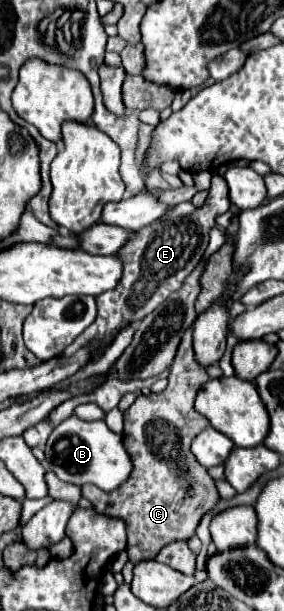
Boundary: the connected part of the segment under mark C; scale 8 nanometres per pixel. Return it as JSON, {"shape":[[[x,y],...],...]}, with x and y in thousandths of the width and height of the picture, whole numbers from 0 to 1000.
{"shape":[[[669,534],[641,550],[620,586],[599,599],[592,632],[570,642],[535,642],[521,648],[493,645],[437,674],[430,717],[472,759],[451,789],[387,809],[317,792],[289,795],[289,812],[310,815],[352,841],[408,845],[444,854],[444,903],[472,923],[486,923],[500,913],[542,913],[599,887],[669,884],[711,845],[775,818],[761,789],[669,740],[676,717],[739,697],[739,691],[683,671],[683,651],[725,625],[725,606],[683,592]]]}

